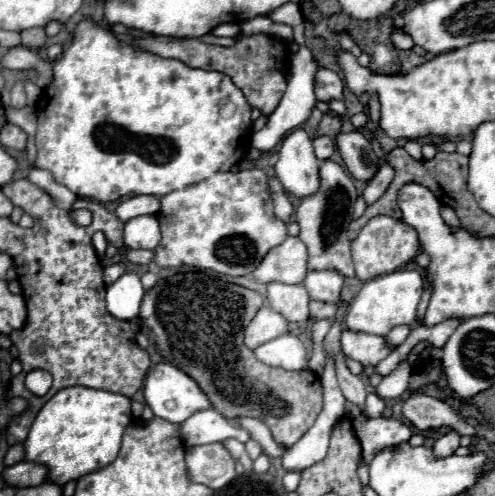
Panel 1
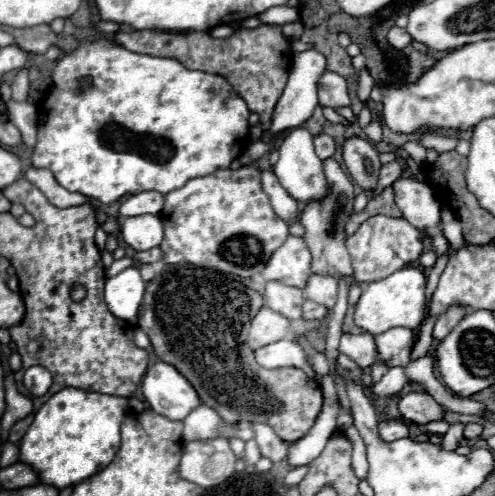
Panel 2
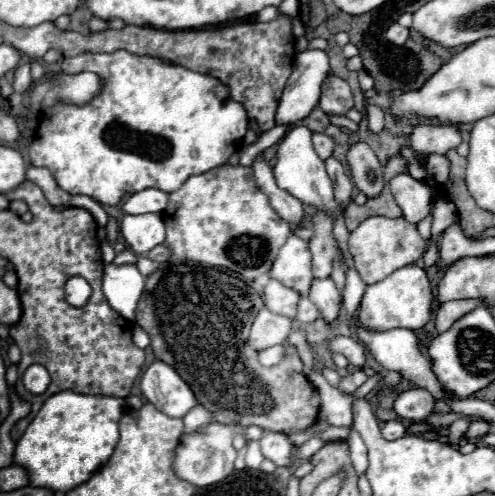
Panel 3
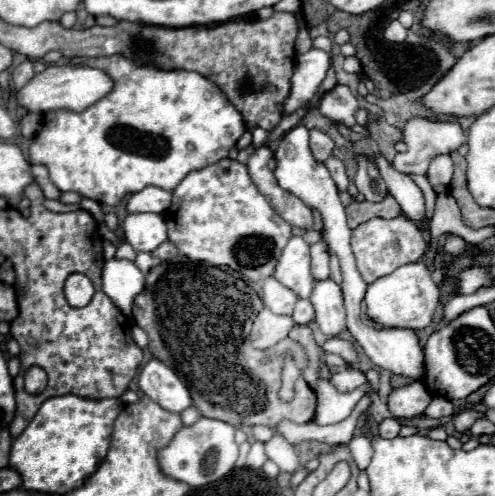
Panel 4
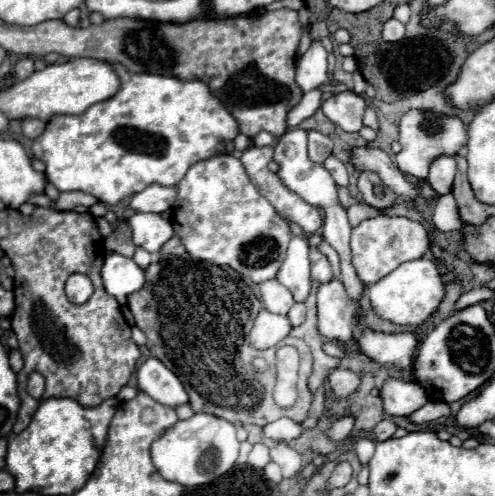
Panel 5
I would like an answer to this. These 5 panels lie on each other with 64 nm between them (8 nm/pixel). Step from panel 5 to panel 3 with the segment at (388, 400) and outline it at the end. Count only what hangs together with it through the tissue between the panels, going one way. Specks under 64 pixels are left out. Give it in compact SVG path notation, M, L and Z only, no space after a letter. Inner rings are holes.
M410 388L396 396L392 408L400 418L420 422L434 412L434 398L424 388Z

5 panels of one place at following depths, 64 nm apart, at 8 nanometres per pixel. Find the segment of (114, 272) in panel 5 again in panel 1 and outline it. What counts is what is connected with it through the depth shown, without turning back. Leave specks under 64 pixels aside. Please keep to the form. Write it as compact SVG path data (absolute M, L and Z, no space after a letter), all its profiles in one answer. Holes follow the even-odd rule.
M124 272L116 282L106 288L106 308L118 320L138 318L140 302L146 290L136 272Z

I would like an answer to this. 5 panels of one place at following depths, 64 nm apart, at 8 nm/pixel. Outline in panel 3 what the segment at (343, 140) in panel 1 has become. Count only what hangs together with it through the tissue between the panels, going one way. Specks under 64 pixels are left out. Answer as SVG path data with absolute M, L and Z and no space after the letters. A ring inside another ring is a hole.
M356 144L348 150L348 164L352 170L354 184L368 198L376 198L384 188L382 166L368 144Z

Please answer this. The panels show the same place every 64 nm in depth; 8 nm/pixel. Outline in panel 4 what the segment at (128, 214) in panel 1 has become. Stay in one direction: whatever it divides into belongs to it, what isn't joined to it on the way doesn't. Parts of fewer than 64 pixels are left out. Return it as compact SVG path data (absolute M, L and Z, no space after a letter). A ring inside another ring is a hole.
M146 186L142 192L136 192L128 200L128 212L166 212L172 200L172 192L158 188L158 186Z

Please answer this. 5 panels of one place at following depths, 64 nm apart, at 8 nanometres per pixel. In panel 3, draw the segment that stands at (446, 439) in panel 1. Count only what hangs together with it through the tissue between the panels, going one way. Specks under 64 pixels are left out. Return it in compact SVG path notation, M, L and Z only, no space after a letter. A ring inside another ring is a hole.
M458 418L458 420L450 426L448 438L450 438L452 442L460 442L460 438L462 438L464 432L468 430L468 426L470 426L470 420L468 420L468 418Z

